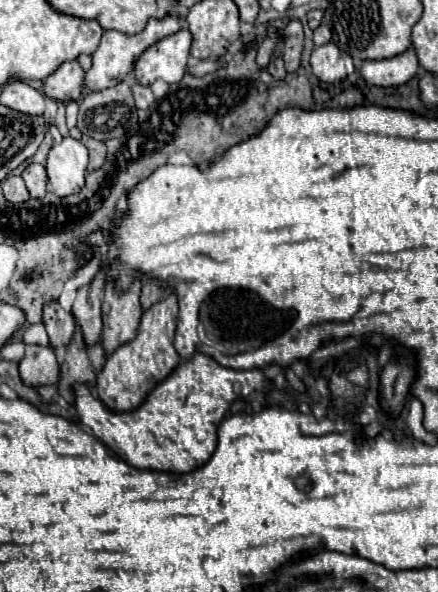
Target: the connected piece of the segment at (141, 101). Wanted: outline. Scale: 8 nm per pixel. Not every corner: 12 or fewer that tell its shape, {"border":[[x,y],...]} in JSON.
{"border":[[133,84],[137,108],[147,108],[155,102],[149,86]]}

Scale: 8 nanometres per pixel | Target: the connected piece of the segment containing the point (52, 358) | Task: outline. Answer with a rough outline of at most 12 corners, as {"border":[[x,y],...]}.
{"border":[[25,346],[19,372],[25,384],[57,384],[51,346]]}

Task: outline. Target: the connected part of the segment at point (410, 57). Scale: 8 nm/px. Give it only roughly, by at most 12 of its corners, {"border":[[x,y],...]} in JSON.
{"border":[[415,50],[365,60],[361,76],[371,86],[399,86],[417,74]]}

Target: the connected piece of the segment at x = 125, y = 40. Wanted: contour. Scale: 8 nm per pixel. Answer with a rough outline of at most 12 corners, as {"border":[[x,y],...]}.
{"border":[[175,14],[149,18],[131,36],[105,30],[93,66],[89,90],[123,82],[149,46],[175,34]]}

